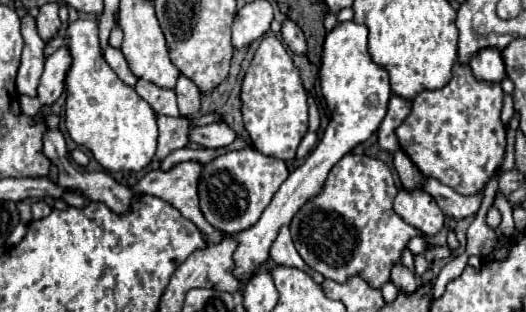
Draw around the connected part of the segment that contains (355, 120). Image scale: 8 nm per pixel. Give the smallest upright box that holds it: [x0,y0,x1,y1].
[229,22,391,282]

